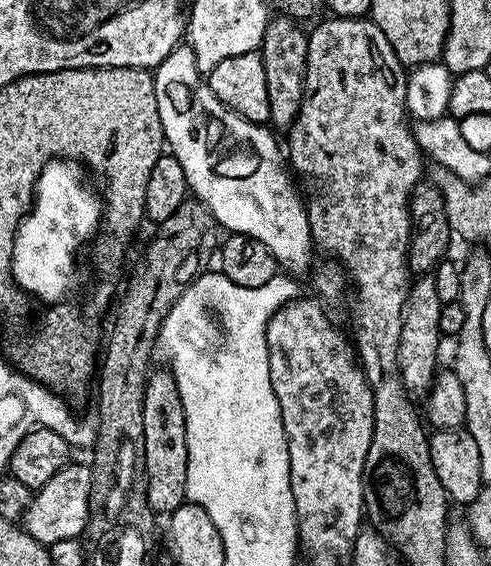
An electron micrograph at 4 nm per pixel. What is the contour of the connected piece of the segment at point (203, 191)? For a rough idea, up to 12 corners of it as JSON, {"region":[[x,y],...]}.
{"region":[[193,47],[153,72],[165,143],[226,233],[301,278],[309,209],[266,125]]}

